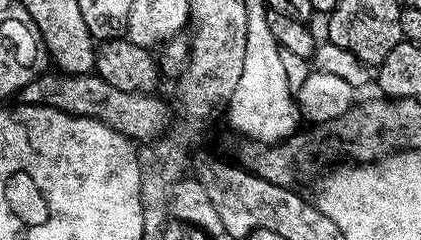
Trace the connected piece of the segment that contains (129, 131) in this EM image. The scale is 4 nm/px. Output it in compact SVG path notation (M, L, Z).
M45 72L23 88L21 101L24 105L48 105L72 113L74 117L92 117L94 121L113 127L113 131L130 137L136 143L157 140L171 125L171 109L159 95L120 91L118 87L105 83L105 79L94 72Z

